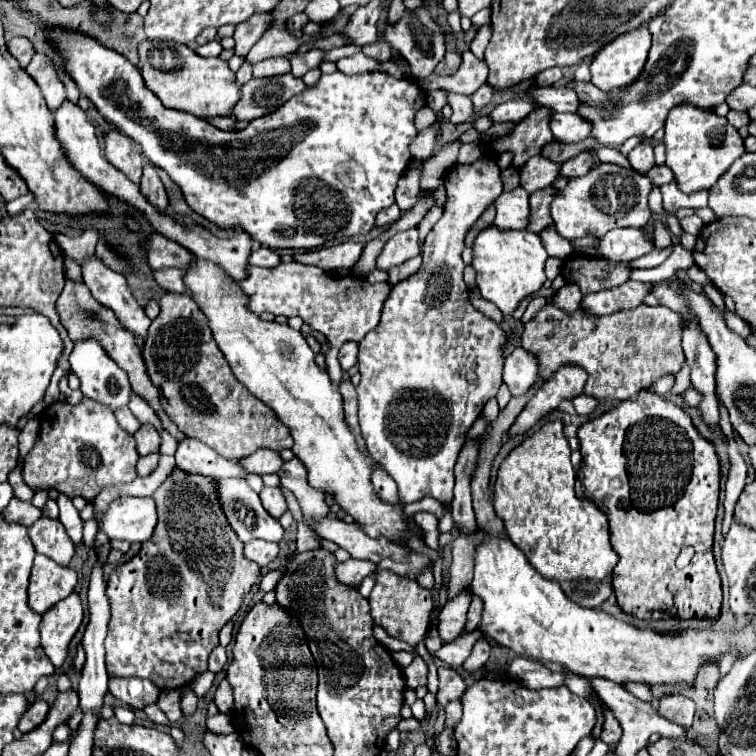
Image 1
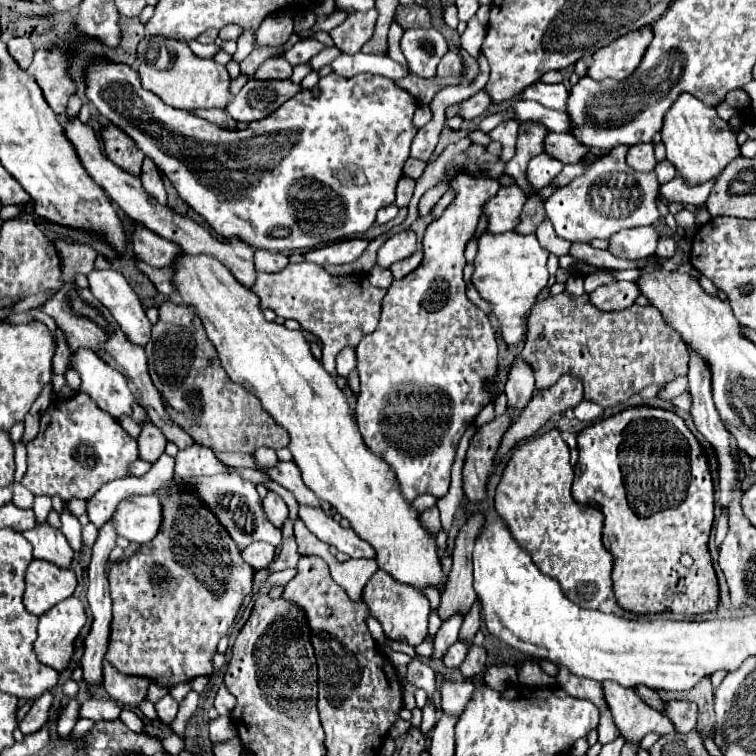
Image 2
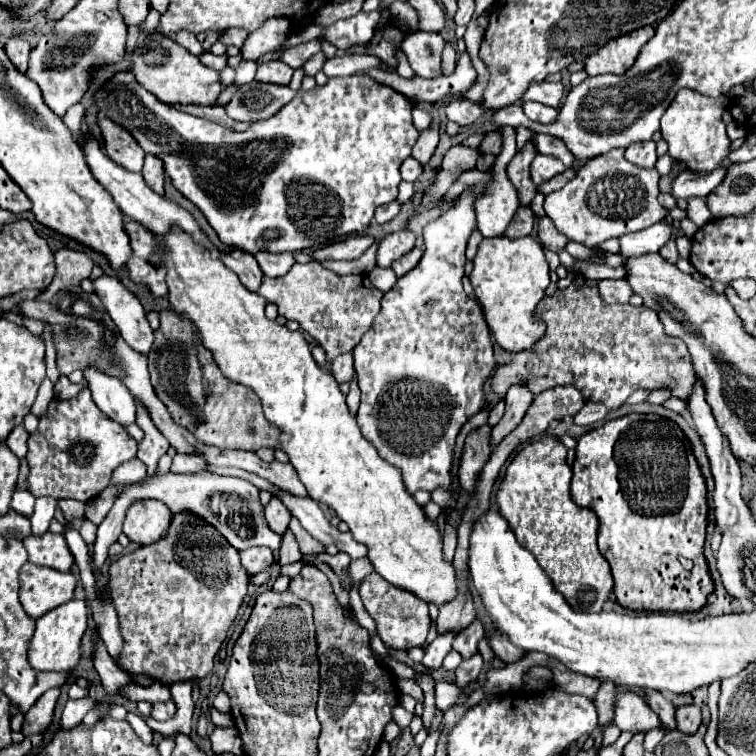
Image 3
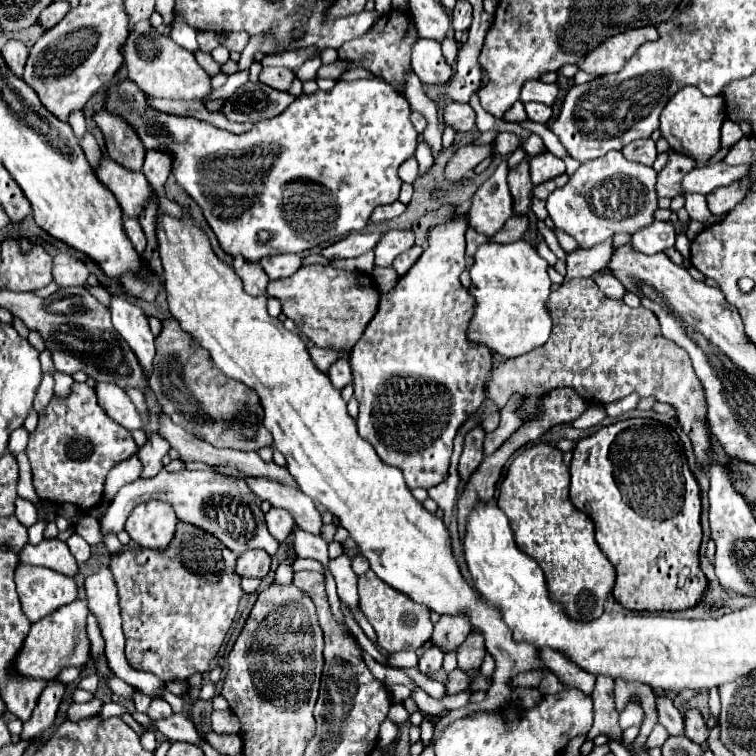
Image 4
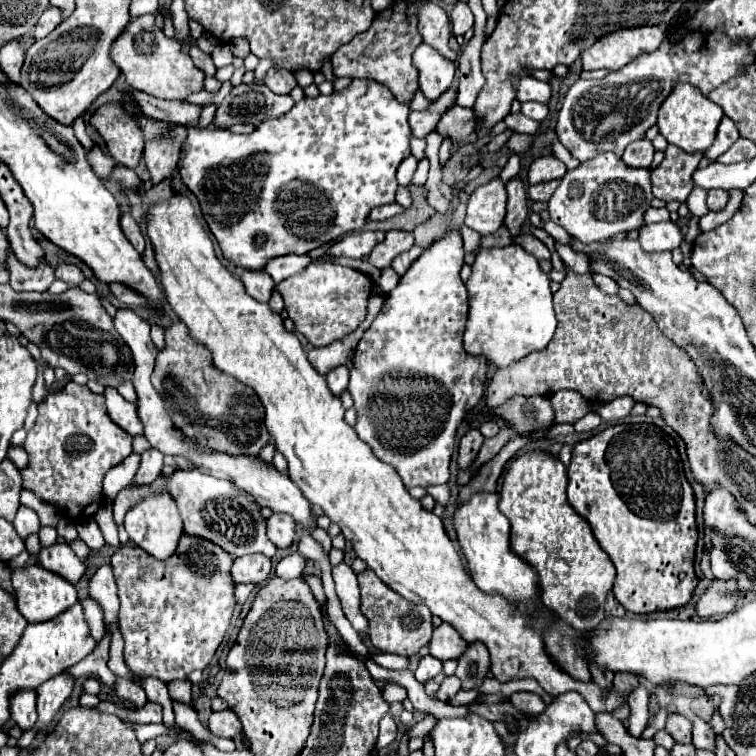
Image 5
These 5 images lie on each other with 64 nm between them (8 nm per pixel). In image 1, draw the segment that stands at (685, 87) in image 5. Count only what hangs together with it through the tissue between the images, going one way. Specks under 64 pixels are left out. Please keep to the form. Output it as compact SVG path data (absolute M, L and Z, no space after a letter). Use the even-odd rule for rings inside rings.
M690 104L676 106L668 114L664 130L666 166L674 172L674 180L684 194L710 190L732 166L732 162L746 152L742 136L732 124L728 124L726 118L720 118L714 112L704 112L702 108Z

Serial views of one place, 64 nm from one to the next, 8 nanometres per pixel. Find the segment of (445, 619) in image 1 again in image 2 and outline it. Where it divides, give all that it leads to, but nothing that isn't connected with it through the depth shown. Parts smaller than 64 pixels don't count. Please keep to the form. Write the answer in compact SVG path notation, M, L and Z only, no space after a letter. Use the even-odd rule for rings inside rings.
M460 612L452 614L450 618L446 618L438 630L438 634L434 636L434 658L442 658L442 654L446 652L446 648L450 648L456 640L458 640L458 632L462 626L464 618Z

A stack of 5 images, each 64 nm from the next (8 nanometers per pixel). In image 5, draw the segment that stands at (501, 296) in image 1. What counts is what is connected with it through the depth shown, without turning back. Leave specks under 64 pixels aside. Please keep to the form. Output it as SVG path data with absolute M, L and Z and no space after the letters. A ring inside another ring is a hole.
M510 244L506 248L484 248L478 250L476 260L472 264L472 276L466 282L468 298L470 298L470 314L464 332L464 348L466 352L478 356L484 354L490 364L508 366L524 358L534 350L542 350L554 336L556 318L552 310L552 292L550 292L550 278L540 268L538 258L528 254L520 244Z

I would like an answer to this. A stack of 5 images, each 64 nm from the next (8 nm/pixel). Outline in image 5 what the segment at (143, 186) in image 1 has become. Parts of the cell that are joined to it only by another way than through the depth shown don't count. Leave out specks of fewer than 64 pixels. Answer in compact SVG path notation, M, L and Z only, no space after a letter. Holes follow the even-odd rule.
M178 126L174 138L158 138L158 142L146 142L144 164L152 184L160 184L176 170L180 146L182 146L182 126Z

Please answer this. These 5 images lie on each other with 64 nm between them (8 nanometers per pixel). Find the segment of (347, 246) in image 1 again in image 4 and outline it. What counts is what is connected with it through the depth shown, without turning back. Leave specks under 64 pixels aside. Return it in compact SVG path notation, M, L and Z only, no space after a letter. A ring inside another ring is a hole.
M348 234L346 238L342 238L340 242L328 246L322 250L322 256L326 258L356 258L368 250L374 248L374 244L380 240L380 234Z

